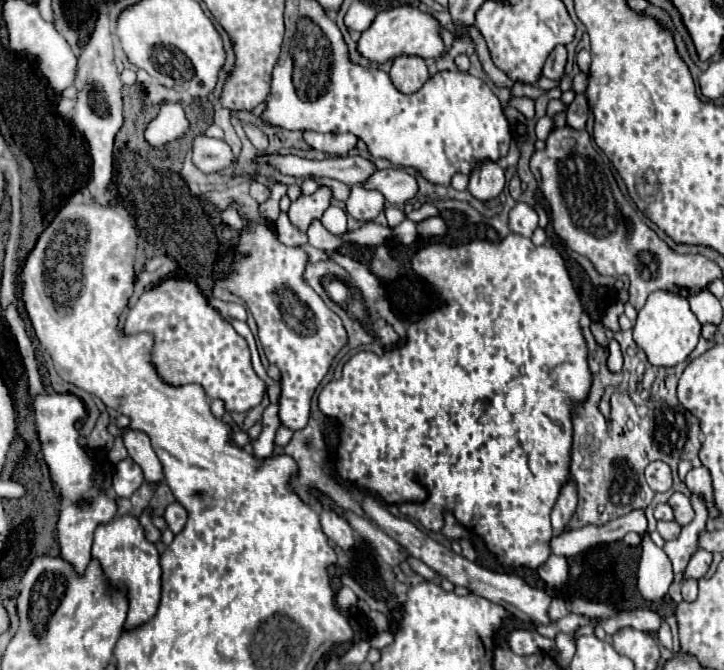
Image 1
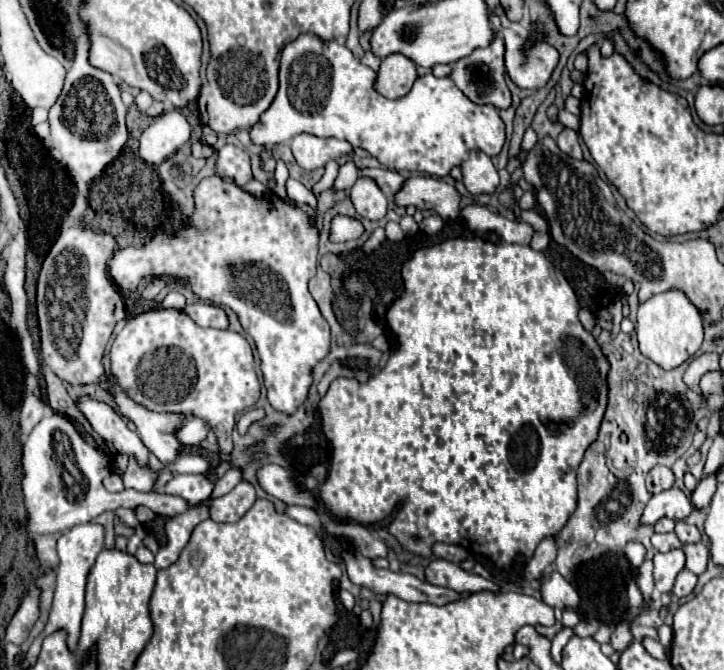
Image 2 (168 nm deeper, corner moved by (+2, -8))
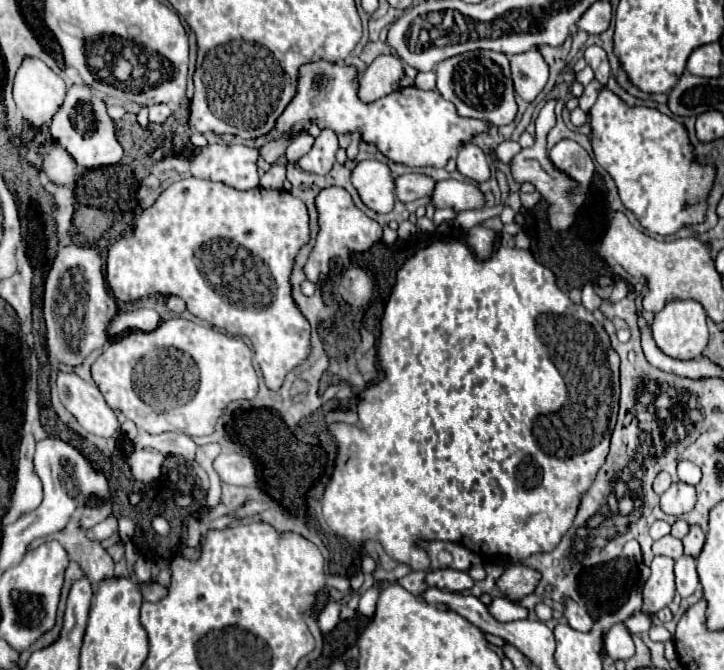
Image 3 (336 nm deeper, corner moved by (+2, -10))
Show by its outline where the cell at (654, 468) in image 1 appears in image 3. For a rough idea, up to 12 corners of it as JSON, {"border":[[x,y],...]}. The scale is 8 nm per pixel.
{"border":[[660,472],[654,480],[654,492],[662,494],[670,488],[672,478]]}

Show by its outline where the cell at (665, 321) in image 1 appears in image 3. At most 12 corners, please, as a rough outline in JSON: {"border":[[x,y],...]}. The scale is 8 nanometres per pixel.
{"border":[[670,300],[650,326],[670,358],[694,360],[708,344],[696,300]]}

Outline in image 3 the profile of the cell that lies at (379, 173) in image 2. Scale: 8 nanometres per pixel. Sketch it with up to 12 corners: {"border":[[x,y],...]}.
{"border":[[424,174],[394,180],[400,202],[412,202],[432,192],[434,180]]}

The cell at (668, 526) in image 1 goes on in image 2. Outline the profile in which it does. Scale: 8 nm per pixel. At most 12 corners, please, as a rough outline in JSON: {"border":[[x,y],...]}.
{"border":[[674,532],[654,534],[652,546],[658,552],[680,548]]}

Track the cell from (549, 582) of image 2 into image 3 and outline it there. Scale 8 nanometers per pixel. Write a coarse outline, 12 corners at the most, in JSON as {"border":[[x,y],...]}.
{"border":[[564,598],[564,618],[570,628],[588,632],[592,628],[584,606]]}

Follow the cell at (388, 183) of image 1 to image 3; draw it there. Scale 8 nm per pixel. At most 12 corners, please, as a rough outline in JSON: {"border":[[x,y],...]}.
{"border":[[458,180],[436,182],[434,208],[478,210],[478,186]]}

